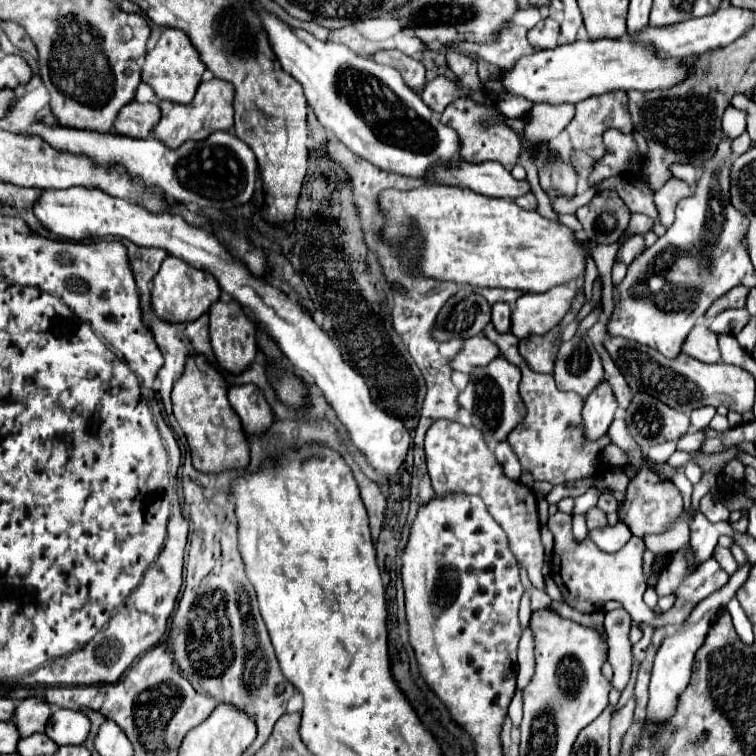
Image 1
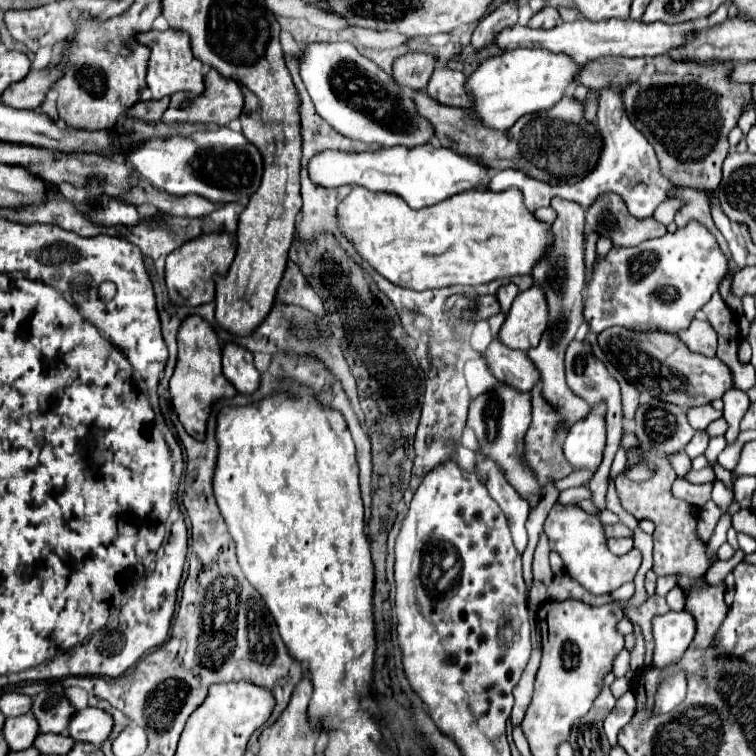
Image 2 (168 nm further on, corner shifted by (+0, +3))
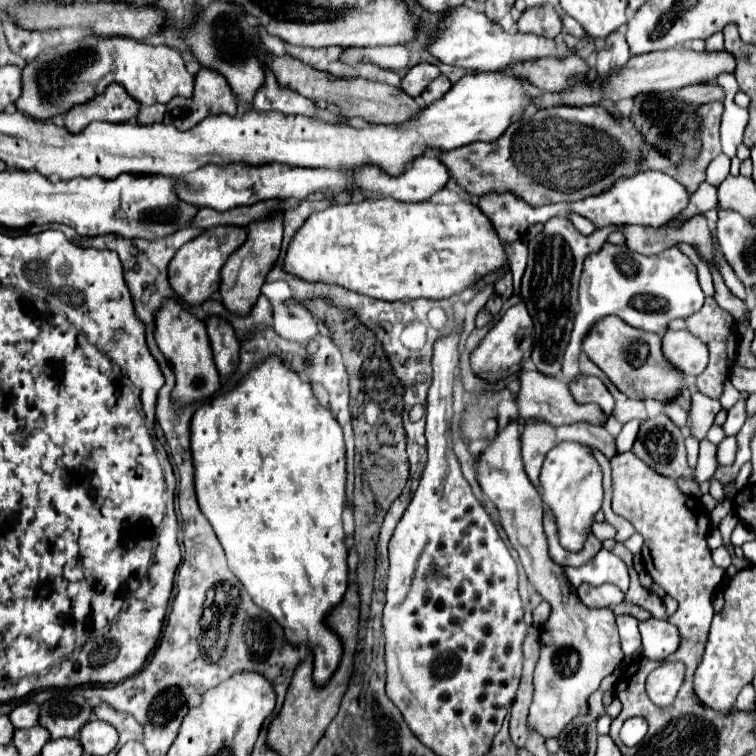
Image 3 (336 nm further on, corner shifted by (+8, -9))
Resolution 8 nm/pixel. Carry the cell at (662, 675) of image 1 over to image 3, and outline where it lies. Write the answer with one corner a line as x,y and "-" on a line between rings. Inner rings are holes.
650,618
646,622
640,622
640,634
644,658
648,660
662,662
680,646
678,628
662,618

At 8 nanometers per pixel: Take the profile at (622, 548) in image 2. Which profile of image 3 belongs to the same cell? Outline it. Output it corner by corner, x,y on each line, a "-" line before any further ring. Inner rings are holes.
610,550
598,552
588,566
582,568
565,568
566,578
570,584
574,584
574,588
578,584
582,584
582,580
586,580
588,584
600,586
600,584
614,584
618,586
622,592
628,592
628,566
614,556

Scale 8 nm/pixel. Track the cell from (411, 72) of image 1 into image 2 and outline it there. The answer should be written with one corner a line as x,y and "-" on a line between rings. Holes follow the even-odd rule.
408,52
394,62
392,78
410,90
426,90
426,84
436,68
436,56

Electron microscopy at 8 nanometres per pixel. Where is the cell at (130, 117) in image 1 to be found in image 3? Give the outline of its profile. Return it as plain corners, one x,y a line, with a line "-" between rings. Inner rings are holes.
164,104
142,106
140,112
138,112
138,116
136,116
136,122
138,122
138,124
154,124
154,122
162,122
164,110
166,110

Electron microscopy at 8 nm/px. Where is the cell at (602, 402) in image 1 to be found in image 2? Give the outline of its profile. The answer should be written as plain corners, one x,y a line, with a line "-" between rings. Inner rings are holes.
604,404
592,406
592,412
576,422
564,440
564,456
574,470
592,470
596,472
602,462
602,452
606,444
606,426
604,426

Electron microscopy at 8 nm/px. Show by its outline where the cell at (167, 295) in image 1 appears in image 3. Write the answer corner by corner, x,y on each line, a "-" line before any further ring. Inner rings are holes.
214,226
202,232
198,238
184,244
176,256
170,260
168,266
168,282
172,290
178,294
182,302
188,306
200,306
208,298
218,292
220,282
220,268
226,264
228,256
246,240
246,228
228,228
228,226

